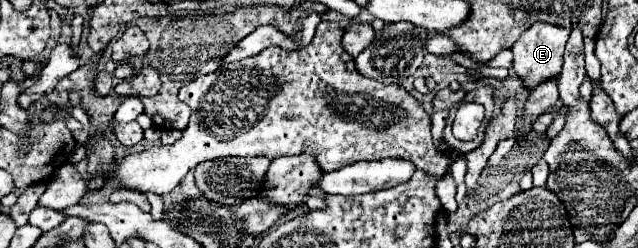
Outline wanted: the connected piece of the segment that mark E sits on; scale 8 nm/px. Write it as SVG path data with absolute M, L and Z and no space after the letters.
M535 23L515 43L515 47L511 49L513 55L515 55L513 71L521 79L523 87L527 91L537 87L537 83L543 83L545 79L557 79L561 75L563 51L565 51L565 43L569 39L569 33L571 31L563 29L563 27L555 27L555 25L547 25L547 23Z

